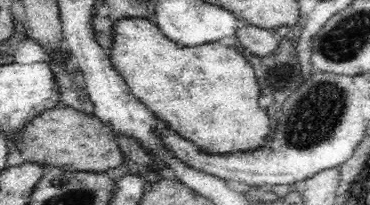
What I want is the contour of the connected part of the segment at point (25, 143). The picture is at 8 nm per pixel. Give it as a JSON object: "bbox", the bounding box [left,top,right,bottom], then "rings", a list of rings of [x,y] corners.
{"bbox":[17,104,127,173],"rings":[[[57,104],[40,113],[24,128],[17,151],[24,162],[37,163],[41,167],[103,173],[121,166],[127,160],[114,136],[112,128],[97,116],[90,116],[70,107],[59,107]]]}

